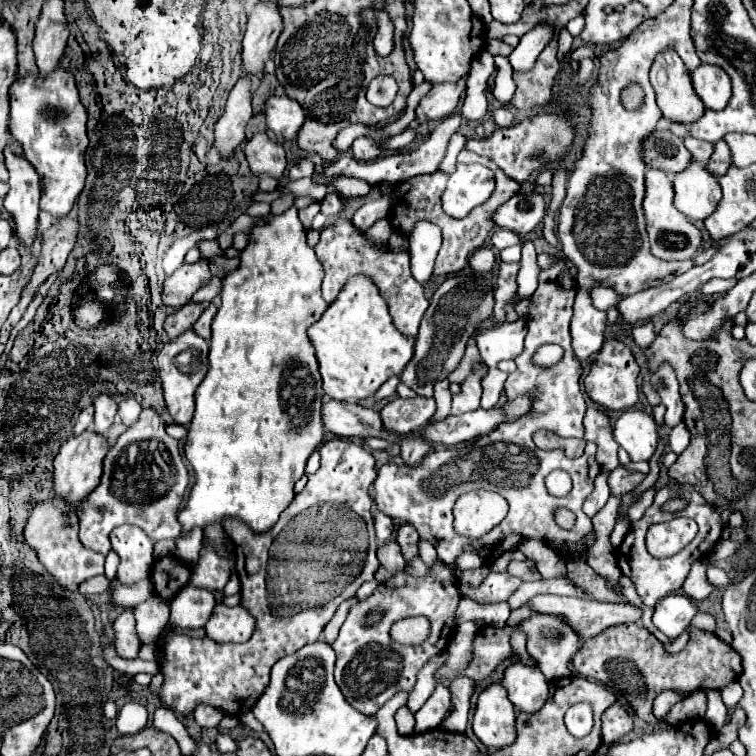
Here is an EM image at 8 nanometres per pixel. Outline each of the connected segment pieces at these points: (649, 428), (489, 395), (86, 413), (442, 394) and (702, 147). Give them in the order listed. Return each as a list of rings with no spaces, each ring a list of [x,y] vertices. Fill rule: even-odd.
[[[627,410],[613,426],[615,440],[627,450],[631,462],[647,462],[657,450],[657,424],[641,410]]]
[[[489,368],[489,376],[481,382],[483,384],[483,398],[481,398],[481,408],[491,410],[493,406],[499,404],[503,384],[507,380],[507,372],[501,372],[499,368]]]
[[[87,406],[85,410],[81,410],[81,414],[79,414],[77,422],[75,422],[75,428],[73,428],[75,436],[81,434],[81,432],[85,432],[91,426],[91,422],[93,422],[93,406]]]
[[[439,380],[435,384],[435,402],[437,402],[437,414],[431,422],[437,422],[445,416],[449,416],[451,410],[451,390],[449,390],[449,380]]]
[[[685,136],[683,142],[685,142],[685,146],[691,150],[693,158],[699,160],[701,164],[705,164],[705,162],[709,160],[709,156],[713,154],[713,144],[709,144],[709,142],[701,142],[701,140],[693,138],[693,136]]]

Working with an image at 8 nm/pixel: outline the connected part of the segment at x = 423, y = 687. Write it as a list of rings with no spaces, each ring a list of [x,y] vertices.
[[[447,650],[439,652],[431,660],[427,660],[427,664],[423,666],[423,670],[419,672],[417,686],[413,688],[413,692],[409,696],[409,702],[407,702],[407,706],[411,708],[411,712],[417,712],[425,704],[425,700],[433,694],[433,690],[435,690],[435,674],[447,662],[447,658],[449,658]]]

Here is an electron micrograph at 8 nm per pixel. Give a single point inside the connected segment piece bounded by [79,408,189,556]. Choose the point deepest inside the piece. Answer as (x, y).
(143, 484)

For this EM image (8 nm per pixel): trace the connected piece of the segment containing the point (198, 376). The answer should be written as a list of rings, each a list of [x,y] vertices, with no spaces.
[[[187,330],[179,338],[165,344],[157,356],[157,370],[159,370],[159,378],[161,378],[161,386],[163,386],[165,406],[177,424],[187,426],[193,418],[193,412],[195,412],[193,396],[195,396],[197,386],[203,382],[203,378],[209,370],[207,354],[209,354],[209,344],[201,336],[197,336],[193,330]]]

